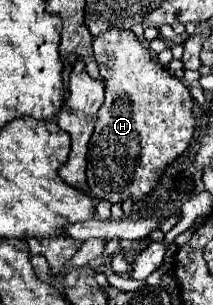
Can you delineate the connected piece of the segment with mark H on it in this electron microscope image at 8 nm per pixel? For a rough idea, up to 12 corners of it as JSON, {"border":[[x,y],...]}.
{"border":[[130,30],[94,40],[96,198],[140,202],[192,142],[192,96]]}

